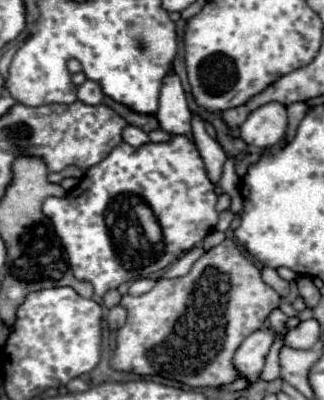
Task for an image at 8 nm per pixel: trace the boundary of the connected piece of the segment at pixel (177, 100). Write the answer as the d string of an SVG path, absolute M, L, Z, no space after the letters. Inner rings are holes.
M170 71L164 77L162 89L160 89L160 109L156 113L156 119L160 123L160 129L172 135L188 135L192 139L190 109L186 103L182 83L174 71Z

